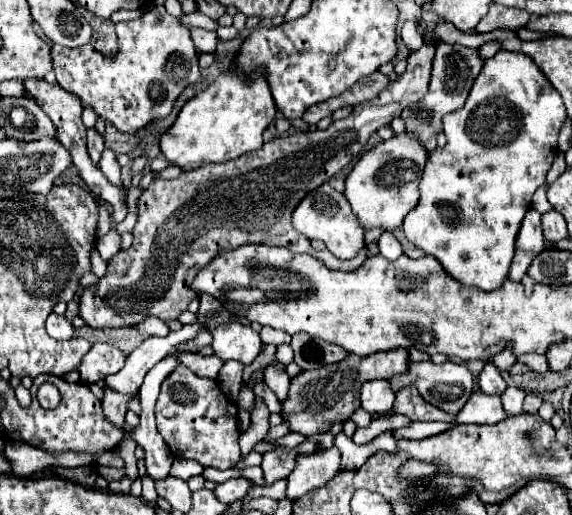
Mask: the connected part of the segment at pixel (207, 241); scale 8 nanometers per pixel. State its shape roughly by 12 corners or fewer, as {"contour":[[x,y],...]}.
{"contour":[[435,44],[327,130],[153,181],[91,328],[165,322],[245,244],[313,254],[309,192],[427,94]]}

